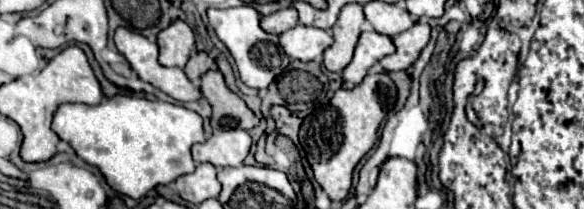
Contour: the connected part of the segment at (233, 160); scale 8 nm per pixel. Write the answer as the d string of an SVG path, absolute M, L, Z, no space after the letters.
M225 129L225 131L213 133L205 143L193 145L191 153L193 153L193 159L197 163L211 163L215 167L239 167L243 163L243 159L247 157L249 149L251 149L251 137L249 137L247 131L243 131L243 129Z

